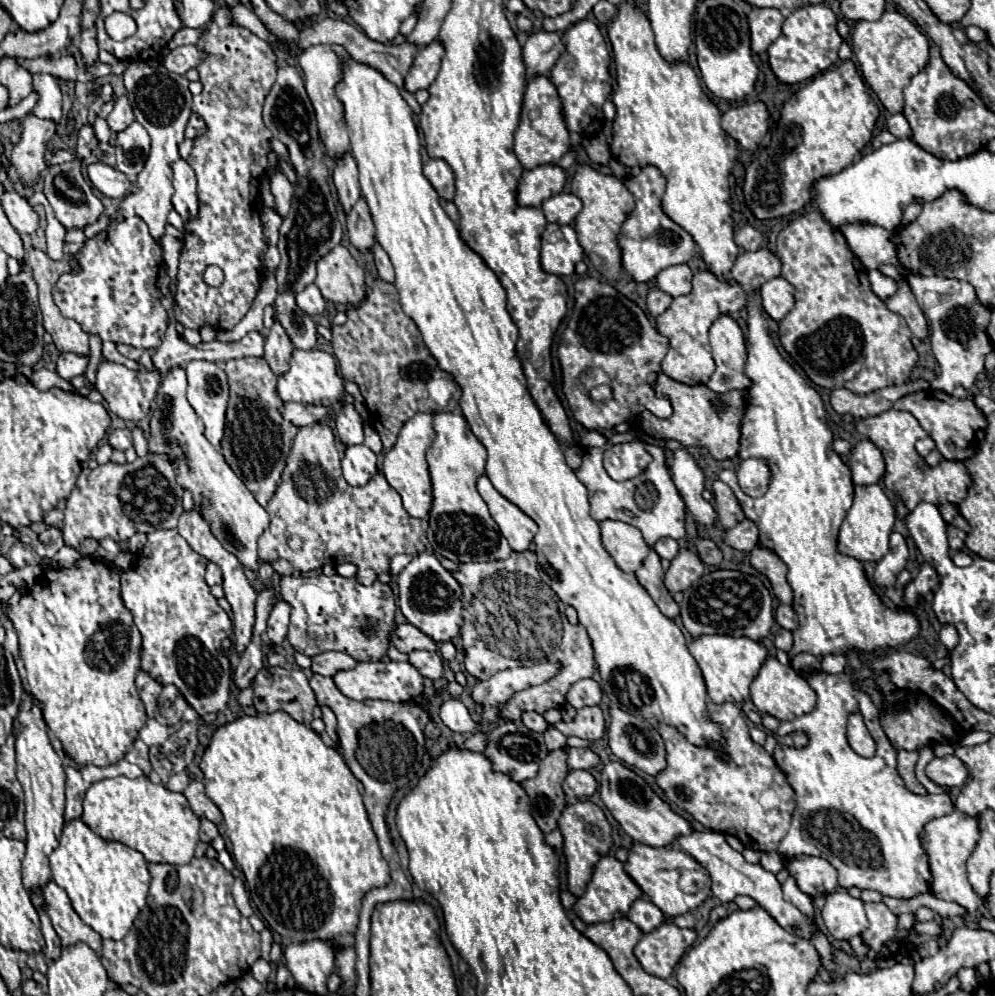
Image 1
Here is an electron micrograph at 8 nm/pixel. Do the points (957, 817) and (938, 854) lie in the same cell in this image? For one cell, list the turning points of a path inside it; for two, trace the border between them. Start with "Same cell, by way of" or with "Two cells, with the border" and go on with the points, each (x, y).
Same cell, by way of (935, 836)

